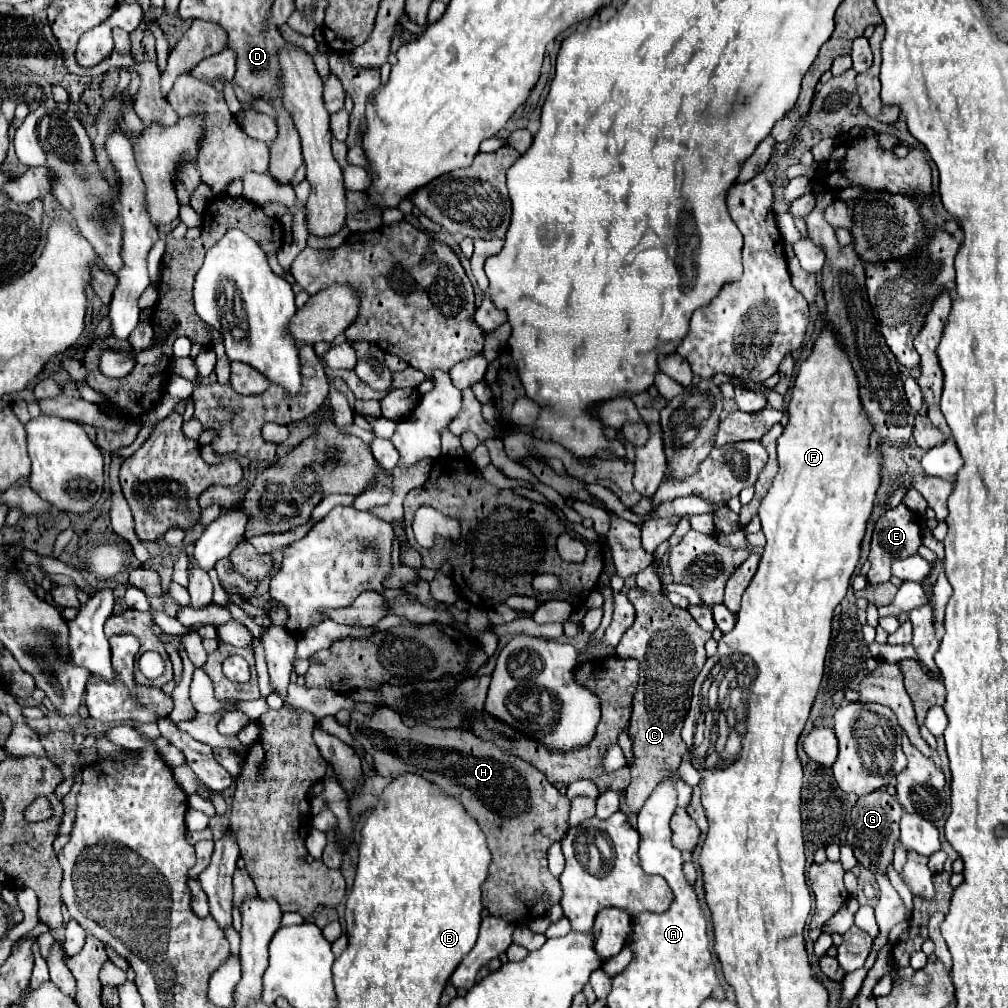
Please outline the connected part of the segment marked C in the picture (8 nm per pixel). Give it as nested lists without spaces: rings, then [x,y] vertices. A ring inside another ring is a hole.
[[[632,588],[626,596],[636,608],[636,620],[624,632],[620,644],[616,646],[616,654],[620,658],[640,660],[640,682],[632,702],[634,712],[630,722],[634,764],[630,768],[632,782],[626,788],[630,812],[638,812],[648,794],[662,782],[666,772],[676,772],[688,752],[680,738],[680,730],[690,708],[692,684],[708,658],[704,644],[708,638],[712,638],[712,634],[700,630],[688,610],[674,606],[662,592],[644,592],[640,588]]]

